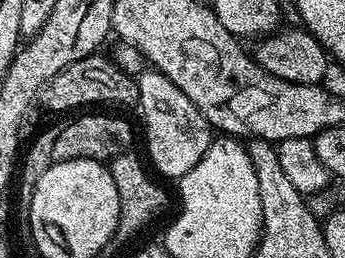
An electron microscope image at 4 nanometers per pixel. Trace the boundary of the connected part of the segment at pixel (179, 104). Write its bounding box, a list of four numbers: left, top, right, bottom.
[135,70,214,182]

